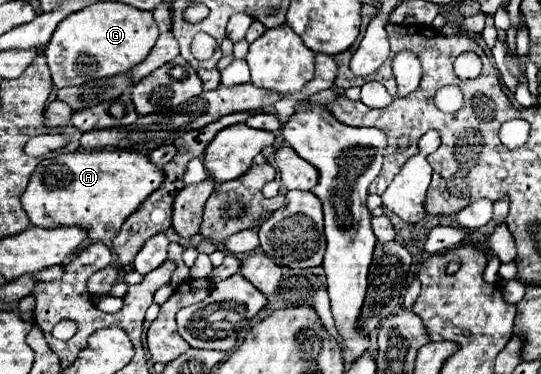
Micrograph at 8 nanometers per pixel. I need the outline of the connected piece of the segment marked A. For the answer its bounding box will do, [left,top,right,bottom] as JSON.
[22,151,162,243]

